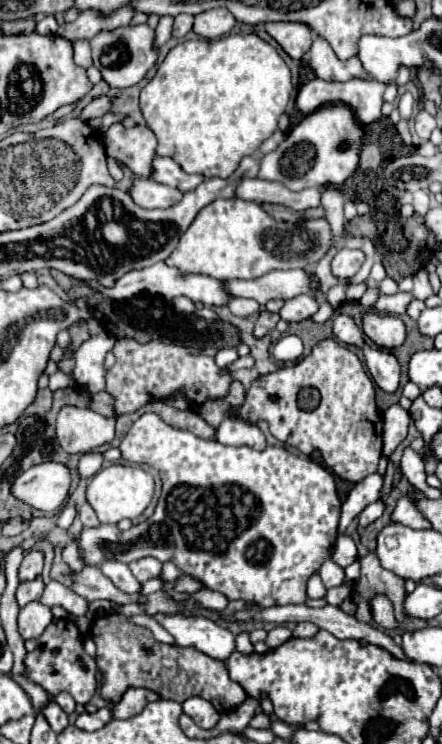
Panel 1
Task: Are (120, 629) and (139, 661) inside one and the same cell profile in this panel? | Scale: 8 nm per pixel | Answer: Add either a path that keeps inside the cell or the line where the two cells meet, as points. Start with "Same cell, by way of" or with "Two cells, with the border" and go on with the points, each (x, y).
Same cell, by way of (135, 653)

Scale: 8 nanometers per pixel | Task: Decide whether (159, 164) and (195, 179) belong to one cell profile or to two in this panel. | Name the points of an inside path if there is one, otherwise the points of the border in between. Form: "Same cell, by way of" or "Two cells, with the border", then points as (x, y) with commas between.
Same cell, by way of (176, 171), (191, 179)

